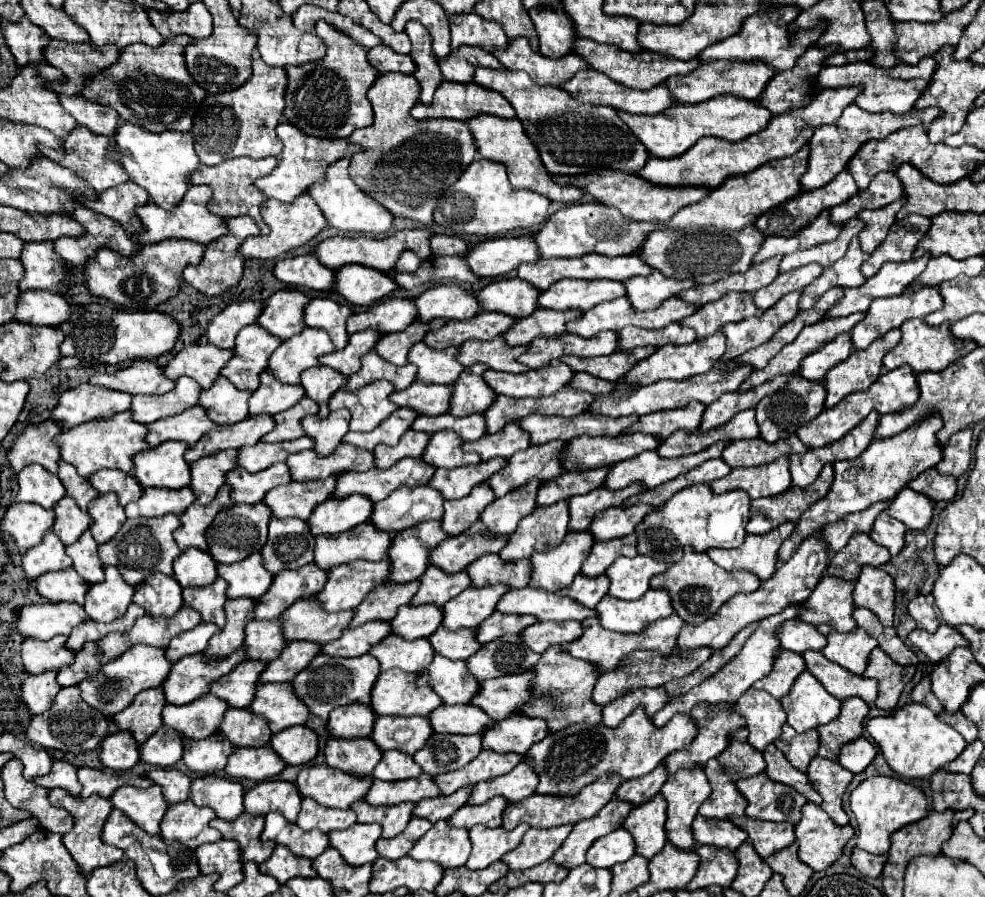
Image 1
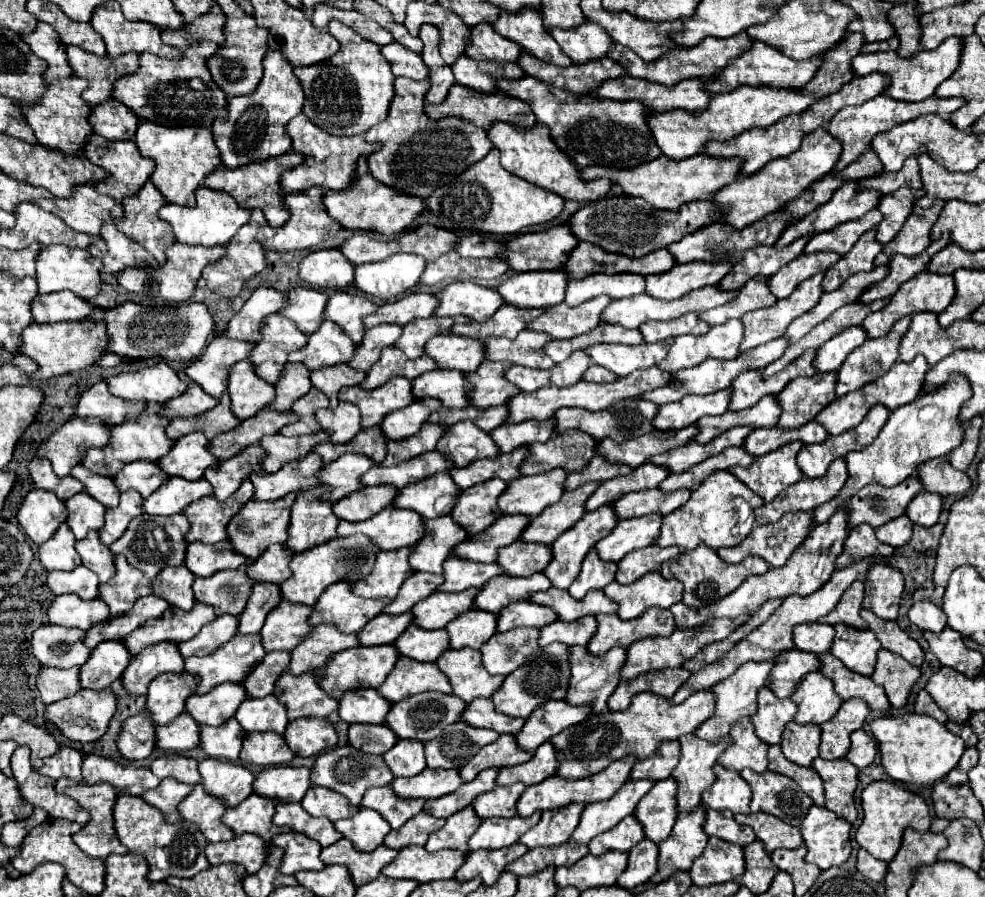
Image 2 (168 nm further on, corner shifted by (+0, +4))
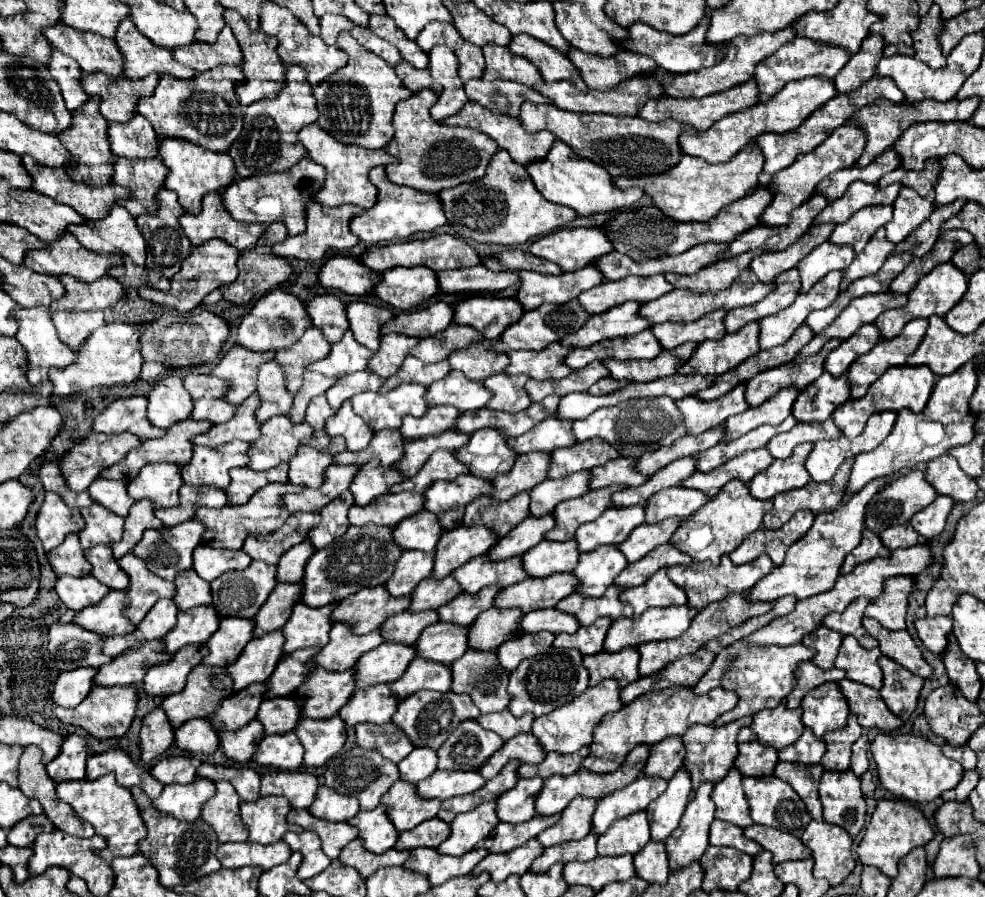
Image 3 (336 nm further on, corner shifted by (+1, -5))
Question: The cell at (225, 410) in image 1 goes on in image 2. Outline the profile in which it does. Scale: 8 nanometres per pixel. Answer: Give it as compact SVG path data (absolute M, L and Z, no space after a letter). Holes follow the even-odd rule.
M244 359L232 367L228 393L232 399L232 411L238 419L256 415L262 407L272 403L272 395L276 395L274 387L256 375L250 359Z

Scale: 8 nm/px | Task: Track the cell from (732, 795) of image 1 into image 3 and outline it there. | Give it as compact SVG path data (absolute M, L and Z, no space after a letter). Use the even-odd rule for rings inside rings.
M731 768L729 774L719 784L715 784L711 800L717 808L715 818L723 818L739 828L747 828L753 824L737 768Z

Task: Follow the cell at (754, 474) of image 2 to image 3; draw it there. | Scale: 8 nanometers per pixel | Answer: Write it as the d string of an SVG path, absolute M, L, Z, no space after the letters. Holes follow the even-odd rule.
M799 444L789 458L775 460L767 470L759 472L747 484L751 496L757 500L771 500L781 492L805 486L811 480L805 470L805 460L811 448L813 444Z

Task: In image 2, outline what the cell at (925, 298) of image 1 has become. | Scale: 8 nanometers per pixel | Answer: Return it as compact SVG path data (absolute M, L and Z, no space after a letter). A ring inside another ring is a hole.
M922 271L922 275L918 275L916 279L910 279L908 283L904 283L898 289L898 293L892 295L892 301L884 309L868 315L868 319L864 319L864 323L862 323L862 327L866 329L868 337L884 337L892 329L892 325L906 315L922 313L922 311L934 311L934 313L944 311L952 303L954 295L956 295L956 285L954 285L952 275L936 275L930 271Z

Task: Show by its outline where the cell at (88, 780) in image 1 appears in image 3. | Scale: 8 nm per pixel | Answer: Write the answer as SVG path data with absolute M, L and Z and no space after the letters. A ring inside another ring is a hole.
M109 750L87 758L87 780L97 780L107 774L115 774L117 784L123 788L139 786L151 800L159 798L163 790L163 786L151 776L151 772L133 764L123 750Z

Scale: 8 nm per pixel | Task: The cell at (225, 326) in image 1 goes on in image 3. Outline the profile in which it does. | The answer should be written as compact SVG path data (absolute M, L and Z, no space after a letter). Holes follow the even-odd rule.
M273 290L265 296L261 296L255 302L255 306L243 316L243 320L239 324L237 344L241 344L243 348L249 348L249 350L255 350L255 352L289 348L303 334L303 328L309 328L309 326L311 326L311 318L305 312L305 304L297 296L293 296L285 290Z

